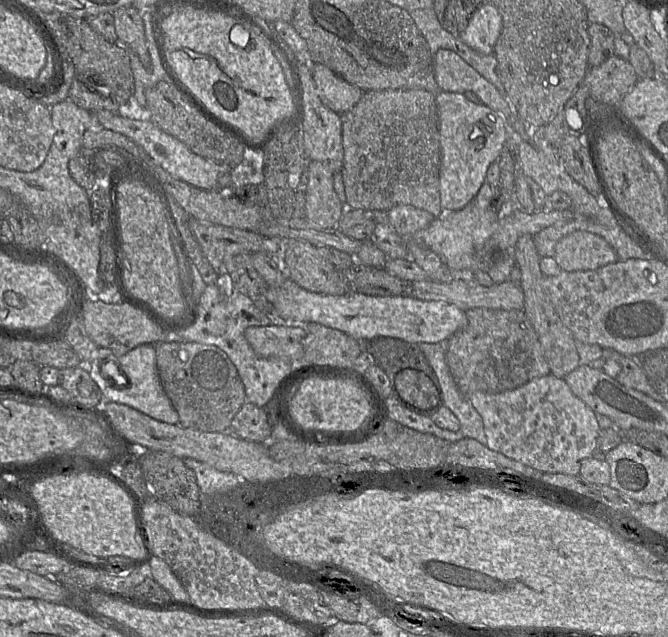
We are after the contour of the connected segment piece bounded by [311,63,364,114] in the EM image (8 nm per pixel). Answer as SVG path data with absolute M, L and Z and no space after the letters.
M311 64L311 73L321 101L338 114L350 110L363 95L362 89L347 82L324 64Z

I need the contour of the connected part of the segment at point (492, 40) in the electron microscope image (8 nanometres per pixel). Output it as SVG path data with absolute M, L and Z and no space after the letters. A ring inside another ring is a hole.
M486 1L471 15L459 38L478 53L489 55L494 51L501 30L502 17L499 10L494 4Z

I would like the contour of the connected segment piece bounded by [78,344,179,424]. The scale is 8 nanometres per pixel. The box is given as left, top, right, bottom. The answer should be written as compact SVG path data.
M143 344L121 356L115 356L110 349L99 347L99 358L78 367L83 367L98 385L103 402L127 405L155 420L178 424L179 415L161 384L154 345Z

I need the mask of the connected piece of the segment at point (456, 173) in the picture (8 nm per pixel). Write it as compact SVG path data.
M440 90L435 101L441 149L440 205L444 212L452 212L462 209L475 197L486 181L489 165L500 159L510 132L501 114L484 104L473 103L464 93Z

